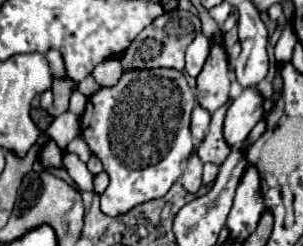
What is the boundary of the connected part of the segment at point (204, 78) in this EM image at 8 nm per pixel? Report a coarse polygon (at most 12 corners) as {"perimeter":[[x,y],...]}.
{"perimeter":[[210,41],[198,75],[198,103],[214,113],[228,101],[228,57]]}

